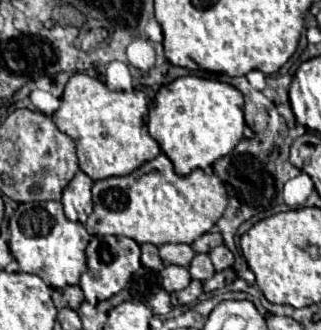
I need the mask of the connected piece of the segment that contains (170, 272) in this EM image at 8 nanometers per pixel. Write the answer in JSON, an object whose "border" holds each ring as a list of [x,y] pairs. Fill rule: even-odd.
{"border":[[[166,266],[160,272],[162,278],[162,286],[166,292],[178,292],[184,290],[190,284],[190,272],[184,266]]]}

